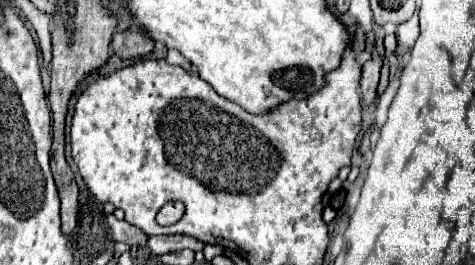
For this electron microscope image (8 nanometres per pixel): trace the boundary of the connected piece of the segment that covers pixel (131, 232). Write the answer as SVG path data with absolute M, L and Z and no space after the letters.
M114 214L108 215L107 221L111 229L111 235L114 235L116 241L122 241L122 243L134 243L134 245L130 245L132 249L144 247L144 245L146 245L148 235L146 235L144 231L136 229L136 227L130 225L130 223L126 223L124 220L120 221L116 219Z

